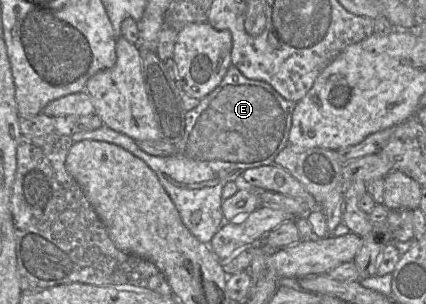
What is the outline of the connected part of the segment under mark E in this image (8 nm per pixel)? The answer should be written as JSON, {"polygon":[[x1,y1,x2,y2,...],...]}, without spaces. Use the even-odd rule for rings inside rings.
{"polygon":[[231,65,221,83,211,93,200,99,196,107,186,112,182,139,177,145,174,145,176,146,176,153,171,156,149,155,141,150,131,137,103,124,98,129,79,132,71,138,74,143,83,140,111,143,122,147,144,161,158,177,187,229,197,240,209,244,215,233,226,222,221,208,224,186,229,182,234,182,245,170,274,163,275,157,288,145,295,104,296,102,284,99,268,83,248,79]]}

